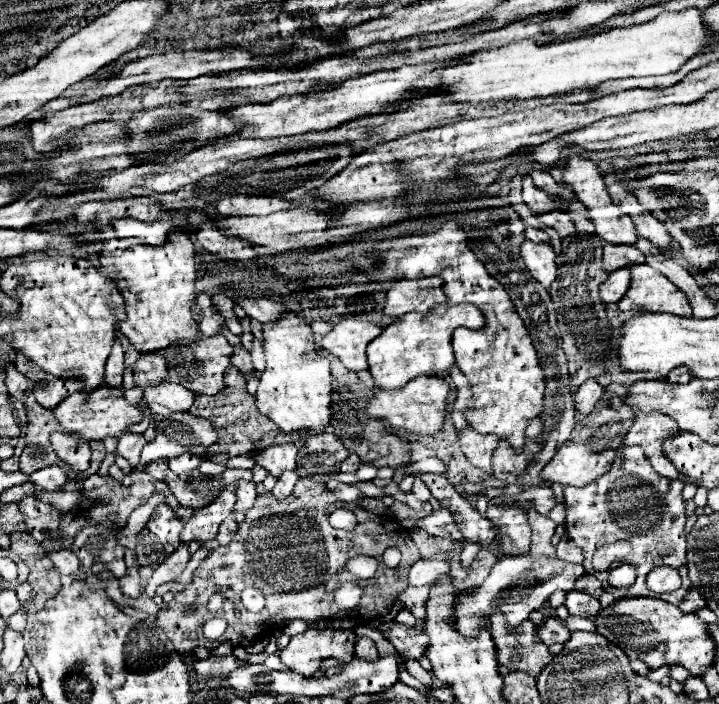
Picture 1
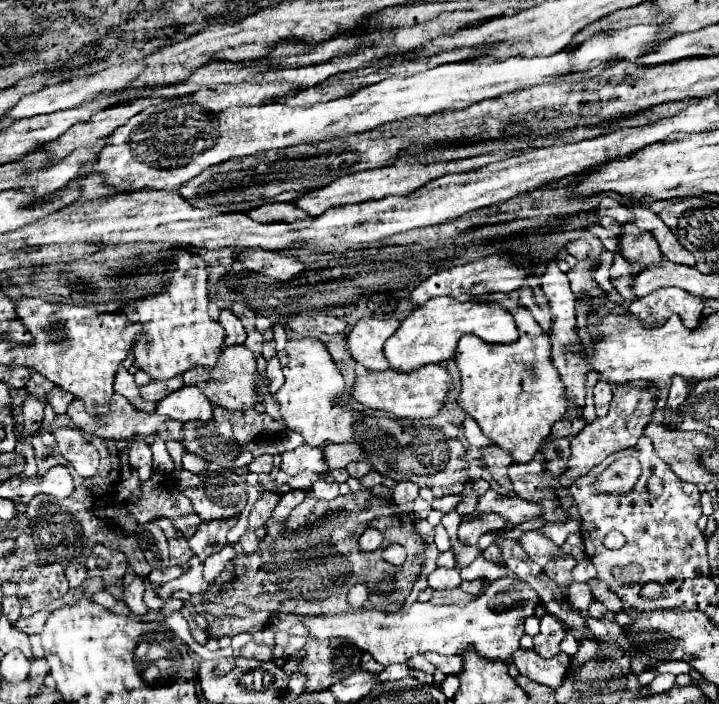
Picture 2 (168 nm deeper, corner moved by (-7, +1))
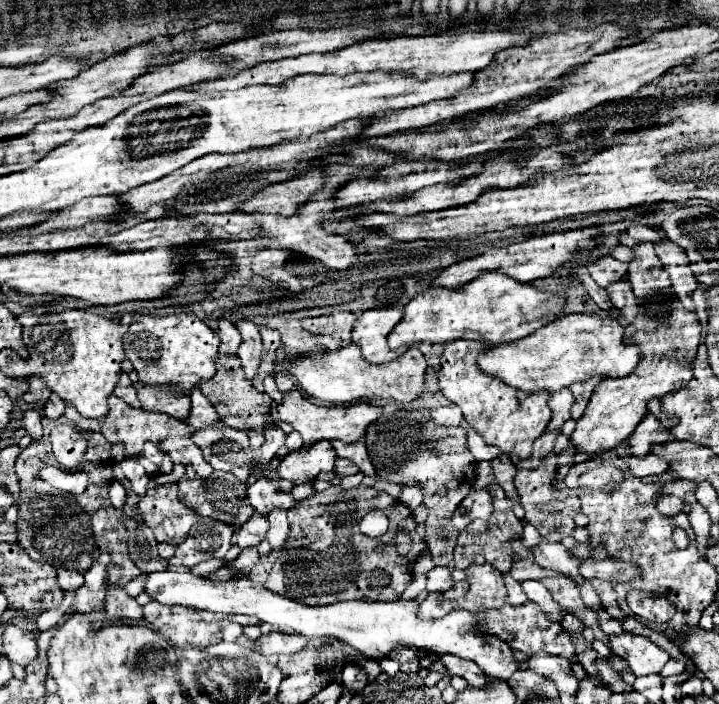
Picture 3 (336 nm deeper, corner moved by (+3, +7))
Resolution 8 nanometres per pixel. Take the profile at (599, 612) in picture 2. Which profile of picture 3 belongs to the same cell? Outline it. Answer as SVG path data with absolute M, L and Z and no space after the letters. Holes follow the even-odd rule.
M605 609L595 611L595 615L597 615L597 621L599 621L599 627L601 627L607 635L619 635L619 633L623 631L623 629L621 629L621 623L619 623L617 619L609 617Z

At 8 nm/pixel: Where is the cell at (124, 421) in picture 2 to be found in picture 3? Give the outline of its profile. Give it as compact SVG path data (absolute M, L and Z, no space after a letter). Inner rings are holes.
M111 395L107 399L107 403L109 403L109 413L101 419L85 419L83 415L77 413L77 409L73 405L67 405L65 417L71 423L75 423L81 431L99 431L99 433L105 435L105 439L109 443L123 443L125 445L125 455L139 455L143 451L143 443L153 441L161 451L171 453L175 463L193 463L197 477L209 477L211 475L213 467L204 459L202 450L190 439L191 433L195 429L189 429L189 425L185 421L171 418L165 413L133 409L131 405L127 405L125 401L121 401L115 395Z

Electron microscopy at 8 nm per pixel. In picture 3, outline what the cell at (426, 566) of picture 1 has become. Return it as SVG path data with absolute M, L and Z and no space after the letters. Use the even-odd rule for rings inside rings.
M433 567L427 573L427 591L447 591L453 587L453 579L449 567Z

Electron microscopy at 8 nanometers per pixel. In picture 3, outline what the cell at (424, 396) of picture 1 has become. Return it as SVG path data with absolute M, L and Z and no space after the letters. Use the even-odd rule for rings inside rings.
M347 345L341 351L327 353L323 359L299 359L295 365L289 367L289 371L297 377L301 389L323 401L323 403L335 403L335 405L345 405L345 403L355 403L355 401L375 401L375 399L395 399L401 403L409 403L417 399L423 393L423 383L425 383L425 371L427 371L427 359L425 355L417 349L411 347L407 349L401 357L381 363L381 365L369 365L363 357L357 345Z

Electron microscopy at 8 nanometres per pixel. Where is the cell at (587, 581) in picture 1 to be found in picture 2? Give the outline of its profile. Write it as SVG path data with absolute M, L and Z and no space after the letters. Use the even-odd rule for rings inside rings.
M605 591L605 593L601 593L599 601L601 601L609 611L613 611L613 613L621 613L621 609L623 609L621 599L619 599L613 591Z

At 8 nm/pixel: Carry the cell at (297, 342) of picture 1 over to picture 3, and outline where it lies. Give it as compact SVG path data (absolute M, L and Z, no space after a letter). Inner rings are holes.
M291 389L283 393L283 401L277 405L277 415L279 415L279 421L285 421L295 431L299 431L305 443L313 443L321 439L327 439L327 441L339 439L345 443L355 443L359 441L359 437L363 437L367 425L381 415L381 409L367 403L351 405L351 407L319 407L309 399L301 397L301 391Z

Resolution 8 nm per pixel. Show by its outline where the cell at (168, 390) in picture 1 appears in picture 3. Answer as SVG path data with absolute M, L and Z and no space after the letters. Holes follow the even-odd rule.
M197 387L191 391L189 397L191 397L191 411L183 419L185 423L189 423L195 429L203 429L203 427L207 427L219 419L213 405L209 405L209 401L203 397L203 393Z

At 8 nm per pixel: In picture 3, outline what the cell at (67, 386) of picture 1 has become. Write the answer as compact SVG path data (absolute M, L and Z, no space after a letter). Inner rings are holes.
M51 393L49 401L43 407L43 415L49 419L59 419L63 415L63 411L65 411L65 401L61 397L57 397L55 393Z

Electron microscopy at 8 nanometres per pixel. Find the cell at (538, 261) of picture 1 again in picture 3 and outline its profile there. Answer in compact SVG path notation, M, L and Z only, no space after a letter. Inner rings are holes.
M561 391L561 393L551 393L549 397L549 407L553 411L553 419L547 425L547 431L555 431L561 429L561 425L571 417L571 407L573 407L575 399L571 395L571 391Z

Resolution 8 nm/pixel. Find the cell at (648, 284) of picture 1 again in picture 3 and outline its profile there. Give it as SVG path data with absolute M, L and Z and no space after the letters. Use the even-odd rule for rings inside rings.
M651 295L647 301L637 305L637 309L637 317L625 327L623 337L625 341L635 341L641 347L641 361L631 375L601 379L595 387L583 417L577 419L577 427L569 437L573 447L581 453L601 455L619 447L619 443L633 433L647 413L647 401L651 397L663 397L665 393L677 389L677 385L689 381L693 375L689 363L693 361L701 341L701 323L697 313L687 311L677 295ZM673 353L677 353L677 357L673 357Z

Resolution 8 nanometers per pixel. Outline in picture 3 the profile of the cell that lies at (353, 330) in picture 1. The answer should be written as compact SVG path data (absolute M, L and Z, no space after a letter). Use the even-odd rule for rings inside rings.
M367 309L361 313L351 331L351 343L361 347L365 361L379 365L397 357L397 353L387 347L387 335L401 317L403 313L397 309Z

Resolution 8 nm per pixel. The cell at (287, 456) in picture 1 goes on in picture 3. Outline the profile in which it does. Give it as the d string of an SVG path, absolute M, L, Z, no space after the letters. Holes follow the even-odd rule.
M317 441L307 449L291 451L281 459L277 467L277 475L295 485L307 483L315 479L321 471L333 471L335 453L329 441Z

